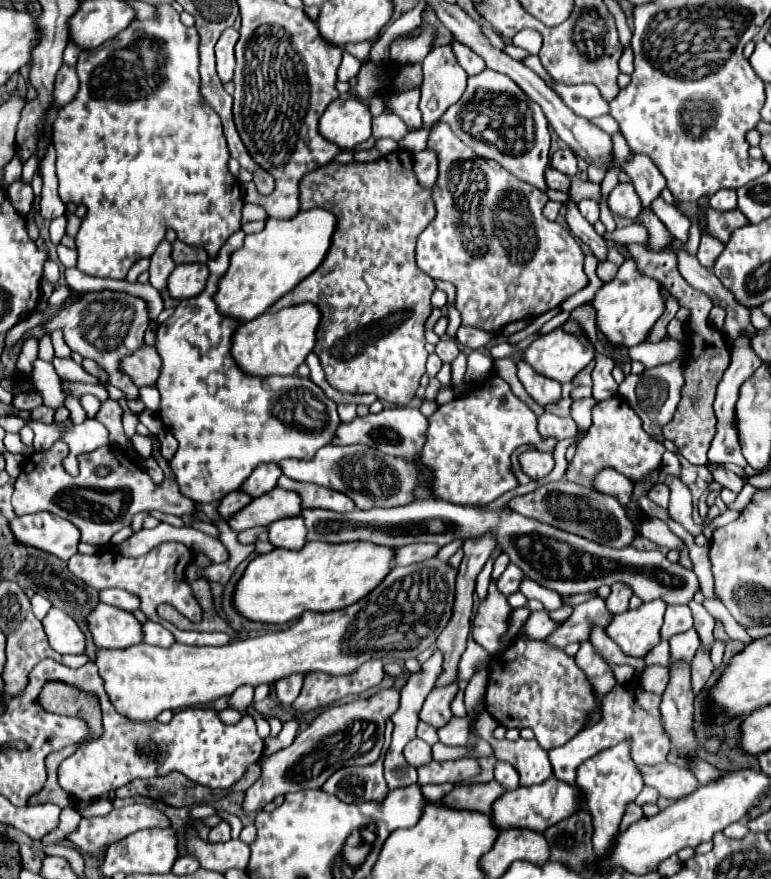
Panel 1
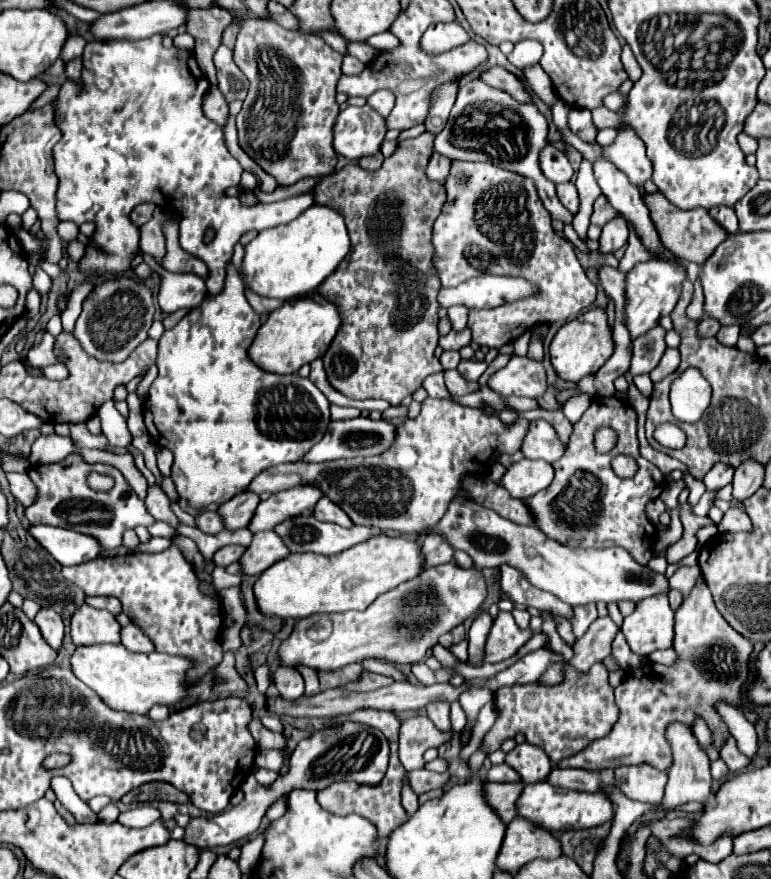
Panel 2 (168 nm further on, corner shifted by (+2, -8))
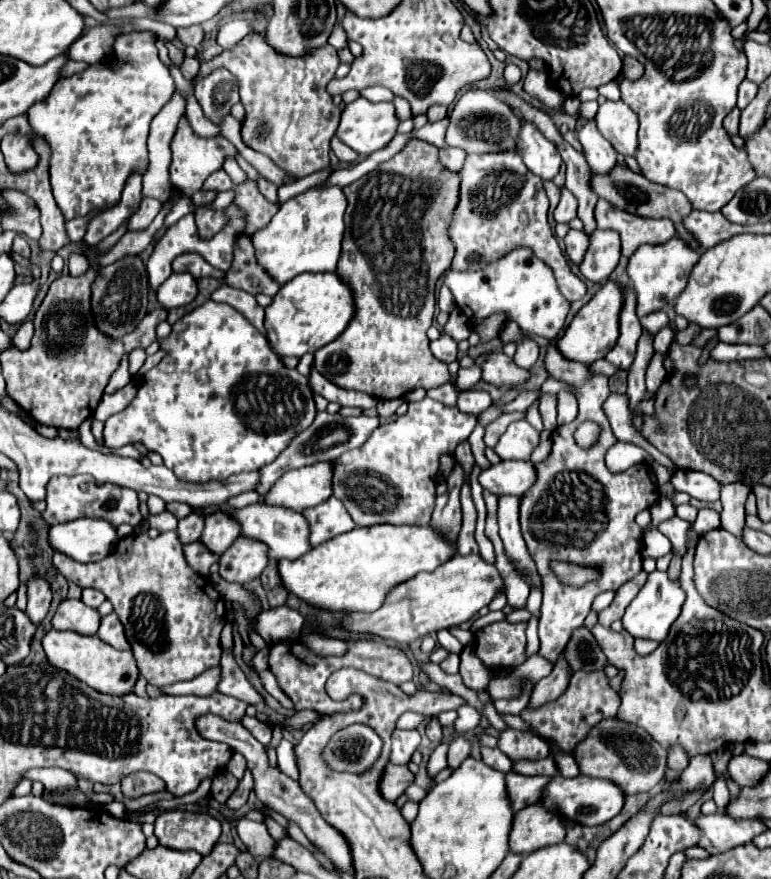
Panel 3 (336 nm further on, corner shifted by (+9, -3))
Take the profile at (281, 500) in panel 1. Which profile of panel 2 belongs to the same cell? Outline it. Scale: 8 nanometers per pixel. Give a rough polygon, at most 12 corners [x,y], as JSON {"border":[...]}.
{"border":[[314,485],[278,491],[260,501],[248,529],[274,529],[288,517],[312,515]]}

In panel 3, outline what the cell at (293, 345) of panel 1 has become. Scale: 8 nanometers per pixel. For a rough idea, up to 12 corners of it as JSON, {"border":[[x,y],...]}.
{"border":[[337,272],[297,276],[265,308],[275,354],[301,358],[355,316]]}

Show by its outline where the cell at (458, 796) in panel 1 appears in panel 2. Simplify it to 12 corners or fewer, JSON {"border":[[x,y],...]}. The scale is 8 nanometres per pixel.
{"border":[[522,783],[484,785],[486,803],[504,823],[516,817]]}

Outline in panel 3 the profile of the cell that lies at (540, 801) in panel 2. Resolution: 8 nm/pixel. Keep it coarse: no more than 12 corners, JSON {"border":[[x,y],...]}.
{"border":[[555,776],[541,804],[599,826],[621,812],[625,792],[601,778]]}

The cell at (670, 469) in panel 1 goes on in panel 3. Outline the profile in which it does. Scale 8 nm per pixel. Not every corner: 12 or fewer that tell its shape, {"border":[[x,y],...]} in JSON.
{"border":[[659,498],[653,504],[651,524],[643,534],[659,526],[663,520],[675,516],[675,506],[669,500]]}

